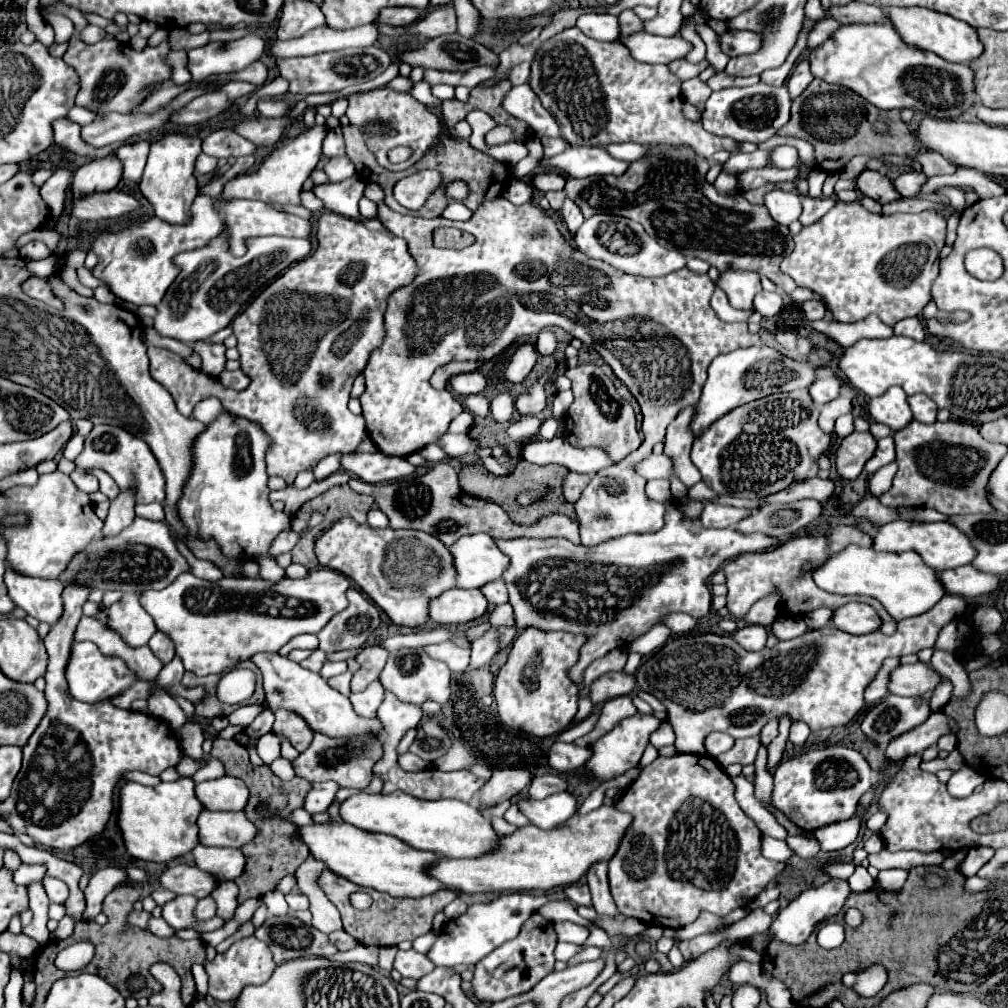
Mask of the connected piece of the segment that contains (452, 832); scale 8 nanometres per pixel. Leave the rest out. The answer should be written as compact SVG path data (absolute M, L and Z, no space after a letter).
M365 791L351 795L339 807L339 815L345 823L361 827L365 831L393 835L413 849L431 851L437 857L479 857L491 851L497 843L497 833L493 831L489 819L485 819L475 807L455 799L425 801L411 797L401 791L369 795Z

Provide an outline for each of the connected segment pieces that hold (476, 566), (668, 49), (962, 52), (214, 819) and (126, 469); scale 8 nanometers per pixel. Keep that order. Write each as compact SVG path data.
M485 533L465 535L455 545L451 545L449 551L453 553L457 587L461 589L477 589L489 581L501 579L509 565L509 559Z
M631 33L629 37L617 39L621 45L625 45L633 59L641 63L669 63L673 59L685 57L685 53L691 49L687 41L679 37L659 37L651 33Z
M883 7L889 23L901 33L901 39L907 45L917 45L919 49L933 51L951 63L969 63L983 53L983 45L977 39L977 33L965 21L953 19L945 13L937 13L925 7Z
M203 809L199 819L199 841L201 845L215 847L241 847L249 843L257 829L245 817L243 811L207 811Z
M95 425L85 439L85 447L75 459L79 469L101 469L113 477L113 481L121 487L135 487L137 503L163 503L165 501L165 477L153 457L149 445L139 437L133 437L127 429Z

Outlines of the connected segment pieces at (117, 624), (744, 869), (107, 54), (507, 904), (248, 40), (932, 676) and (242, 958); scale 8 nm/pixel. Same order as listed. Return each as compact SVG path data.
M125 593L109 609L109 627L121 633L123 639L133 647L147 645L153 633L157 631L155 623L141 607L139 599L141 599L141 593Z
M659 755L623 791L615 809L629 813L633 825L629 825L629 833L625 833L617 853L609 859L611 895L623 915L647 925L679 929L693 923L701 911L725 917L737 907L747 907L785 869L783 863L767 861L761 855L761 831L735 801L731 777L709 755Z
M71 37L69 49L63 55L63 61L71 65L79 79L81 79L81 89L77 93L77 105L89 107L97 111L99 115L119 111L127 113L133 109L133 105L139 105L145 95L143 89L149 83L155 81L167 81L169 79L169 67L163 63L163 57L169 53L169 43L161 43L157 47L145 47L145 51L133 51L131 47L123 47L117 39L111 41L99 41L95 45L87 45L79 41L77 37Z
M503 893L497 899L489 903L477 903L469 905L469 909L457 917L445 923L439 939L435 941L433 949L429 951L429 959L435 965L443 967L455 967L455 965L477 965L487 953L493 949L501 947L505 941L517 937L521 925L535 913L539 911L549 899L531 895L531 893Z
M247 35L233 41L215 41L203 47L191 49L189 71L193 81L201 81L213 73L231 73L245 69L263 55L263 39L257 35Z
M915 663L915 665L897 665L889 675L889 693L895 695L925 695L935 689L939 683L939 673L933 671L929 665Z
M257 937L241 939L233 943L225 953L217 955L211 963L205 965L205 971L209 975L209 995L215 1001L237 1001L243 987L251 983L265 983L275 967L277 965L273 961L273 955L263 941L259 941Z

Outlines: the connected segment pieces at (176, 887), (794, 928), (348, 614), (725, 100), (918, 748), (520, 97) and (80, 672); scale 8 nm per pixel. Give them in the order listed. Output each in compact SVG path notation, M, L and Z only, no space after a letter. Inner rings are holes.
M177 865L161 873L159 885L173 891L175 895L193 895L197 899L203 899L217 887L217 881L211 873L205 873L199 867Z
M831 879L829 883L825 883L819 889L805 889L797 899L793 899L787 907L783 907L777 913L775 921L769 927L767 943L771 943L771 941L781 941L781 943L787 943L787 945L805 943L819 923L827 921L829 917L833 917L833 915L837 915L841 911L847 897L849 897L849 883L841 881L841 879Z
M349 589L347 599L349 607L333 615L331 621L319 631L319 649L325 653L363 647L367 637L381 623L377 605L367 601L357 589Z
M759 83L755 87L743 87L743 89L731 87L731 89L721 89L709 97L709 101L705 103L701 123L705 131L713 135L723 135L731 139L767 141L789 121L789 109L791 109L791 97L785 85L771 87Z
M941 711L931 713L929 719L917 729L911 729L909 733L903 733L903 737L895 739L893 743L889 743L887 747L887 761L901 761L907 755L913 753L921 753L925 747L931 747L937 743L937 739L945 733L955 733L955 721L951 717L947 717L945 713L941 715Z
M527 83L511 87L511 91L505 95L503 105L505 111L509 111L513 117L525 121L535 131L535 137L559 137L557 119L541 105L539 97Z
M73 643L71 659L67 665L67 681L69 681L69 693L85 703L99 703L99 701L109 701L117 695L121 695L125 689L135 685L139 679L131 669L121 661L119 657L109 657L103 655L95 643Z

